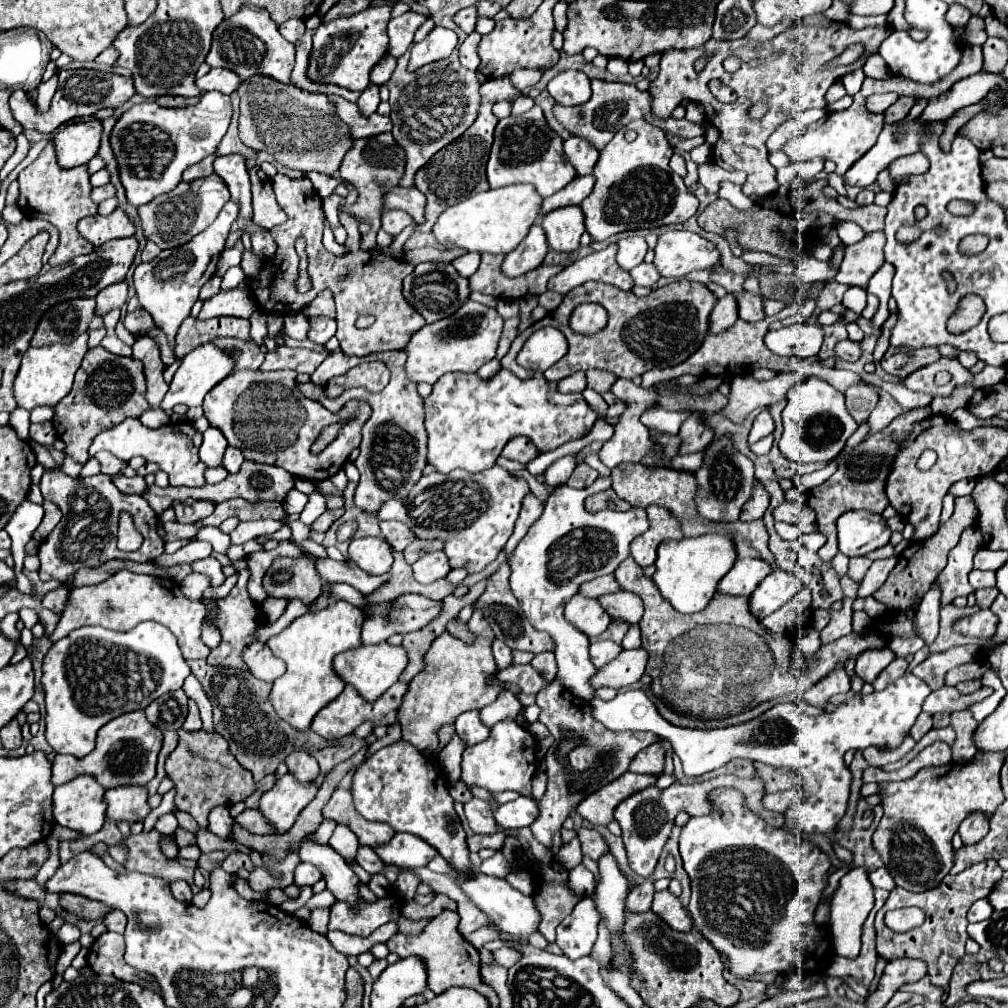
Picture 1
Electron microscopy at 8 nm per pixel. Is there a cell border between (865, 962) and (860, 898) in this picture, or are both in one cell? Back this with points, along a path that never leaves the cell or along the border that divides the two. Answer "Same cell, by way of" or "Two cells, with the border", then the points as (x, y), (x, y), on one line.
Two cells, with the border (835, 954), (846, 957), (847, 960), (856, 958), (859, 955), (862, 946), (862, 927), (874, 908), (874, 889)

